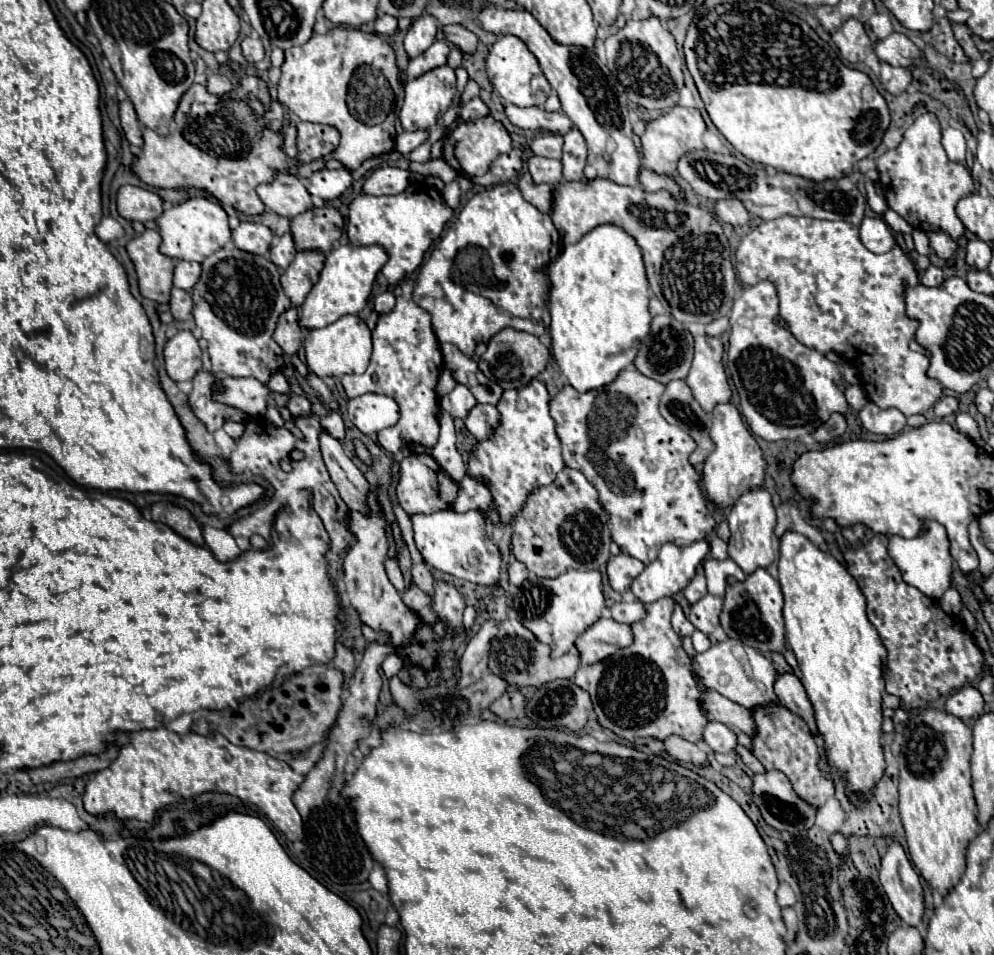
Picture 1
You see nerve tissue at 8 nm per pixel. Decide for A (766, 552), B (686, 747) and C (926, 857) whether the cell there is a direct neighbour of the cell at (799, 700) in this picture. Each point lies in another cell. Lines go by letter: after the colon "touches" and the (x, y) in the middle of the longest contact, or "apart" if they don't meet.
A: apart
B: apart
C: apart

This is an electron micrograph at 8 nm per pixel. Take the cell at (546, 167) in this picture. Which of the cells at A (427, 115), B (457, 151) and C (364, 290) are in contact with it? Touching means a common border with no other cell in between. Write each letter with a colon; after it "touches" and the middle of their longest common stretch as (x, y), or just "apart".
A: apart
B: apart
C: apart

